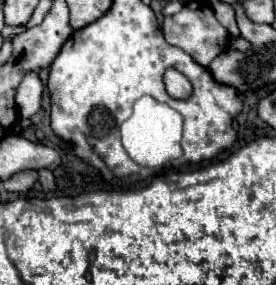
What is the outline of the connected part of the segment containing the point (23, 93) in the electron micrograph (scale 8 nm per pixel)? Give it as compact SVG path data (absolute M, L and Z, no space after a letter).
M26 74L24 80L18 86L16 92L16 106L20 110L20 116L24 118L26 114L34 114L42 106L42 80L36 74Z

